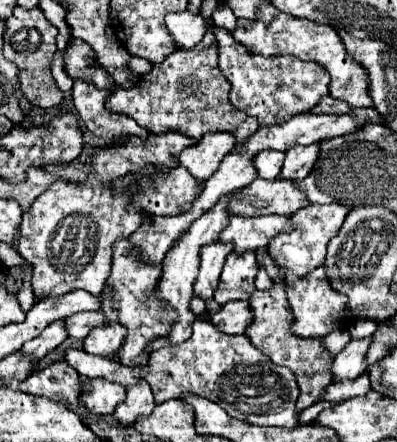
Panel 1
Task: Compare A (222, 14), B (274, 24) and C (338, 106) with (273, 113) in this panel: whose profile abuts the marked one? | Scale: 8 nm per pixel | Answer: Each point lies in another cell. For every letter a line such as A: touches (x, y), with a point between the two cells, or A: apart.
A: touches (223, 29)
B: touches (285, 55)
C: touches (317, 102)

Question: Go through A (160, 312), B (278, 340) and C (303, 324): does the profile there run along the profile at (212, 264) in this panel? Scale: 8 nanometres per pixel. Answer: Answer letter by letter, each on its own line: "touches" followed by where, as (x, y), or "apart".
A: apart
B: apart
C: apart

